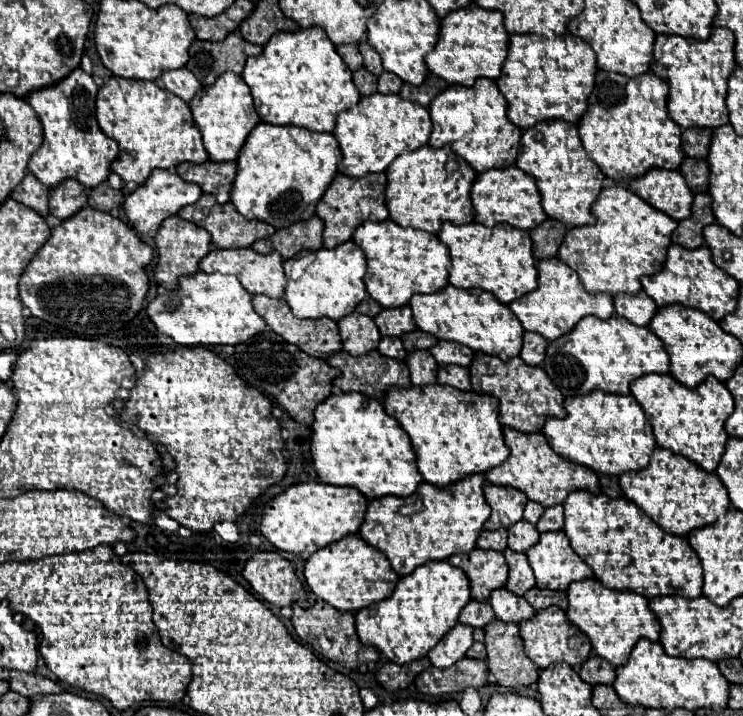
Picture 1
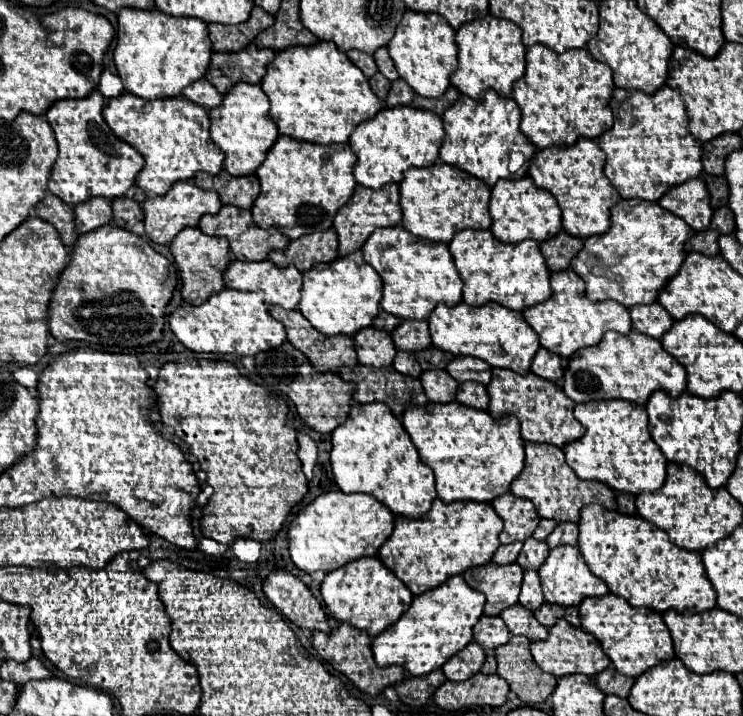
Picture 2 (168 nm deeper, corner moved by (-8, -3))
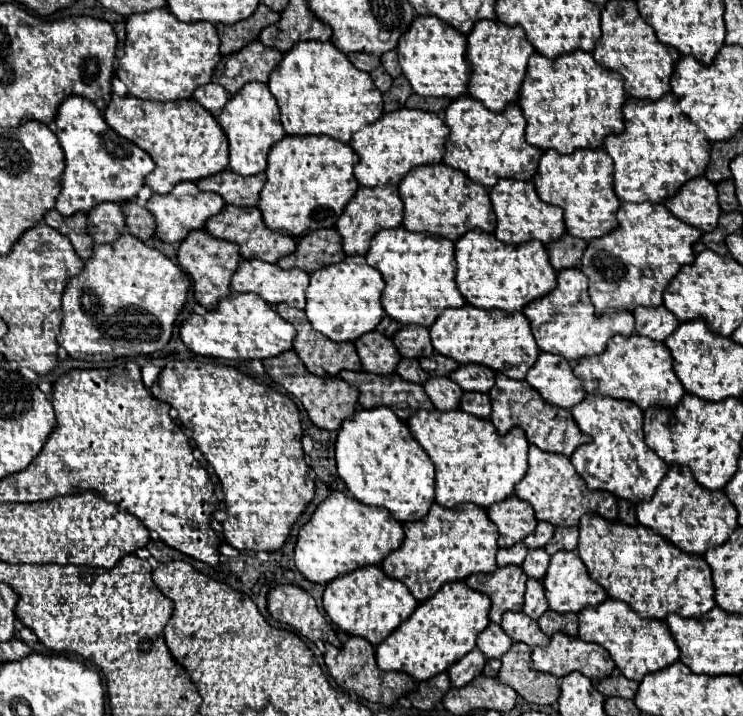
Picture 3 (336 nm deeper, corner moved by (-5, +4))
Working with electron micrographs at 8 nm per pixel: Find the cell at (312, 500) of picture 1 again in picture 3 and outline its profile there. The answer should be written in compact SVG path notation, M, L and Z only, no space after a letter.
M332 492L318 504L310 520L298 530L294 546L294 562L304 578L310 582L326 584L332 578L356 570L366 564L380 564L390 550L396 550L402 542L404 530L388 510L358 502L344 492Z

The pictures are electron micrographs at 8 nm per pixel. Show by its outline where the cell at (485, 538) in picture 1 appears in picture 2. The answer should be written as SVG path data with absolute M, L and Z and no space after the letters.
M513 543L513 545L501 545L497 549L497 553L493 555L493 563L497 565L507 565L507 563L515 563L517 561L517 555L521 553L521 547L523 543Z

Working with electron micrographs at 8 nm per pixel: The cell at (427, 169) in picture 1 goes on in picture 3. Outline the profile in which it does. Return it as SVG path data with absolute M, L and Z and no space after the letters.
M444 164L418 166L400 182L400 198L404 202L402 226L410 232L428 232L448 240L458 240L464 232L478 228L482 232L494 230L494 210L484 186L470 182L462 172Z

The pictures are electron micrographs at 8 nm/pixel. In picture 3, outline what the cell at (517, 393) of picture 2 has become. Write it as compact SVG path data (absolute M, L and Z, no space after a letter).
M496 374L494 390L490 390L488 394L492 402L490 420L496 426L498 434L506 434L512 426L520 426L526 432L528 442L536 444L546 452L560 452L566 456L570 456L580 444L590 442L590 438L578 430L578 424L574 422L570 410L558 410L558 406L550 406L548 402L542 402L538 390L534 390L524 380L512 380L506 378L504 374Z

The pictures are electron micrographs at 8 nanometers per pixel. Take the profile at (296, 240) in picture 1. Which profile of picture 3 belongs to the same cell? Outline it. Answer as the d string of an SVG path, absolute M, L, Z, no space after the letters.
M322 228L322 230L302 236L298 240L296 252L286 258L280 258L278 264L286 270L300 268L300 270L312 274L314 270L342 262L344 256L346 254L342 250L342 242L340 242L338 232L334 228Z

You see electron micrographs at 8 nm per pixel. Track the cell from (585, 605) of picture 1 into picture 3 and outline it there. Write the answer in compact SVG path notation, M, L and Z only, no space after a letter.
M606 598L602 606L588 606L586 610L582 610L582 614L578 614L578 620L580 620L578 636L586 642L596 642L604 646L610 652L612 660L616 662L618 670L630 680L640 682L648 672L662 670L664 666L676 662L680 656L680 650L674 638L670 638L670 630L664 620L642 618L638 612L630 610L630 606L626 606L626 602L622 600Z

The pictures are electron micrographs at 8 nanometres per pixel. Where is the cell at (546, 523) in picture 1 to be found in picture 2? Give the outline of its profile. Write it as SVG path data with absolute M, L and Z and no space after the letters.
M559 523L555 531L547 537L547 545L549 549L557 545L577 545L577 535L579 535L579 529L575 523Z

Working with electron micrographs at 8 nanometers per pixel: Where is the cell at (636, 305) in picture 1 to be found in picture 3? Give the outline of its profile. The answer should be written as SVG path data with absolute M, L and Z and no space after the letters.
M638 306L638 310L634 310L632 314L636 318L636 334L658 342L666 340L666 336L672 334L678 326L678 320L674 318L674 314L670 314L670 310L666 310L664 306L658 306L658 308Z

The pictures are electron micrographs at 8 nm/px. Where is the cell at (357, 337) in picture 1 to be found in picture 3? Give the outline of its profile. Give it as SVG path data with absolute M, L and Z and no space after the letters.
M376 330L358 338L356 350L362 360L362 368L366 372L374 372L374 374L392 374L400 360L400 354L398 354L392 338L380 334Z

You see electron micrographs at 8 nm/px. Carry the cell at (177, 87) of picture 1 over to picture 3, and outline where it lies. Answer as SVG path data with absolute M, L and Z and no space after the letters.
M206 84L206 86L200 86L198 90L194 90L194 100L198 104L202 104L208 112L216 114L218 110L222 110L228 102L228 92L220 86L220 84Z

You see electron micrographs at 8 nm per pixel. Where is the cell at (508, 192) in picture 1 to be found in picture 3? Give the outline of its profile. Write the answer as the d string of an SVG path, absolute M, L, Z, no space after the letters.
M502 180L490 188L490 200L496 212L496 230L494 236L506 244L520 244L528 240L540 240L544 244L554 242L564 232L562 208L542 202L530 180Z

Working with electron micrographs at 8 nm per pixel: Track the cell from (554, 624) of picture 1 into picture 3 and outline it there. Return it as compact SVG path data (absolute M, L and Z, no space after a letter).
M554 634L548 642L548 646L534 646L532 648L532 666L540 672L550 672L554 676L566 676L570 672L582 672L586 678L604 678L614 670L614 660L610 658L608 650L604 650L602 646L594 644L594 642L586 642L578 636L570 638L568 634Z

